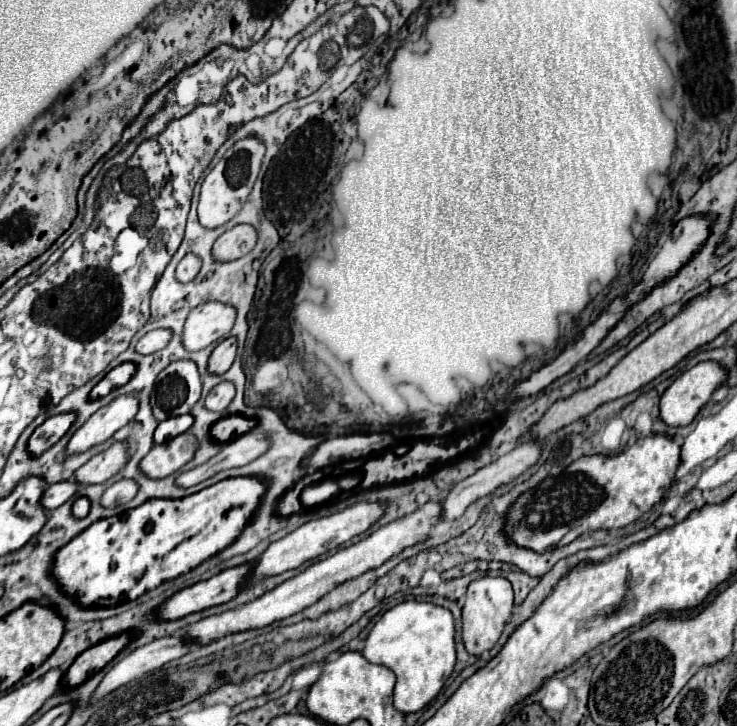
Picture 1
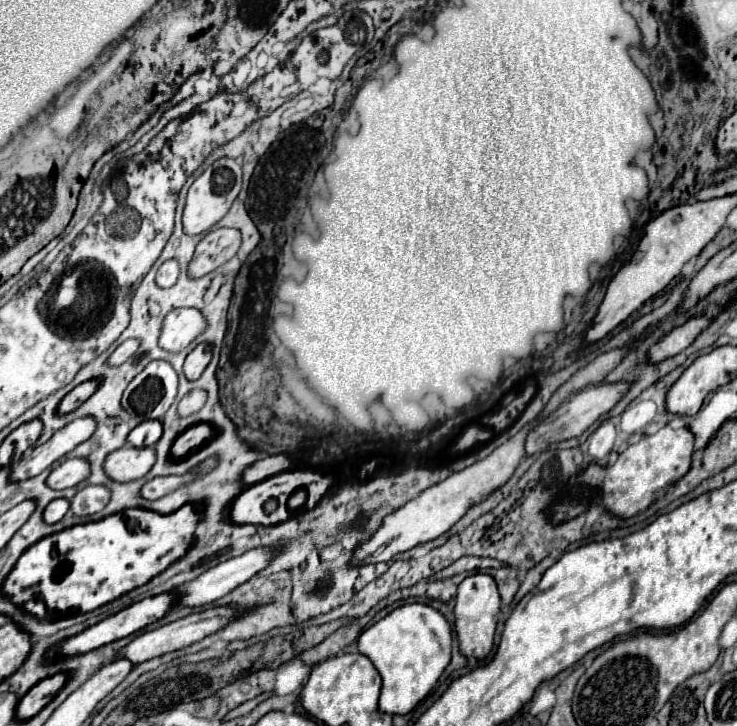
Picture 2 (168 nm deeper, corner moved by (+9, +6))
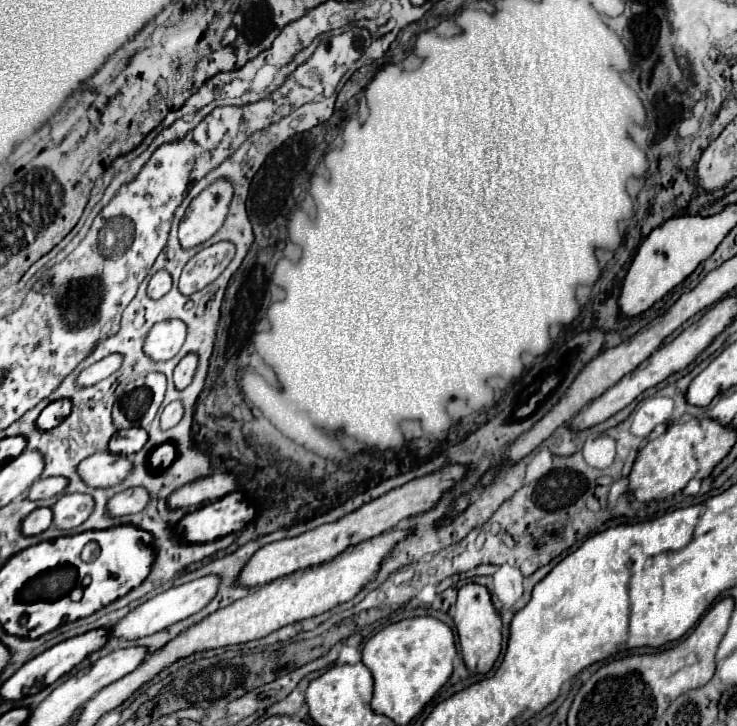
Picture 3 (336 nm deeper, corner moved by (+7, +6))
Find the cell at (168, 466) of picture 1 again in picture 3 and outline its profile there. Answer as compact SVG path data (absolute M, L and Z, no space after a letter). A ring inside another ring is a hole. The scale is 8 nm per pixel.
M97 452L79 462L77 474L91 488L109 488L119 484L131 472L131 460L121 454Z

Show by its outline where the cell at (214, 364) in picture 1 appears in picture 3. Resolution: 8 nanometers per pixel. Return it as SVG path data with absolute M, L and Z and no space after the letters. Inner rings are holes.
M187 354L173 370L173 384L177 390L183 390L191 384L193 380L193 374L195 374L195 368L197 368L197 356L195 354Z

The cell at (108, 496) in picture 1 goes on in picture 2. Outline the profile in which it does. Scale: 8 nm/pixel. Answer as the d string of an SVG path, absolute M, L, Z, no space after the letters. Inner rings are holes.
M85 486L71 500L71 512L77 516L87 516L103 510L111 500L111 490L105 486Z

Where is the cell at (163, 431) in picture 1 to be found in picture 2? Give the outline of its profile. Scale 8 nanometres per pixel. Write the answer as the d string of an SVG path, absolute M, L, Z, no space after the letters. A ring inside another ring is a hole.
M145 420L129 434L129 442L137 448L153 446L161 438L161 434L163 434L163 424L159 420Z

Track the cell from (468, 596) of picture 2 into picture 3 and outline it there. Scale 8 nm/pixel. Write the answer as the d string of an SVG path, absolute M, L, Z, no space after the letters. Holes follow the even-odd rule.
M467 584L459 590L459 596L455 603L455 631L458 635L459 647L465 666L473 674L487 674L501 652L501 618L493 608L491 596L485 586L479 584Z

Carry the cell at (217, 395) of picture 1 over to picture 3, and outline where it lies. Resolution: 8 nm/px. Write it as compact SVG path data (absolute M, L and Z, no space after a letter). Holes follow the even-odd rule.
M179 400L165 406L165 410L161 414L161 430L173 428L181 420L181 416L183 416L183 404L179 404Z

